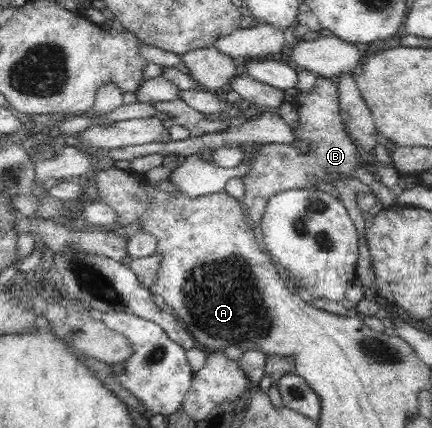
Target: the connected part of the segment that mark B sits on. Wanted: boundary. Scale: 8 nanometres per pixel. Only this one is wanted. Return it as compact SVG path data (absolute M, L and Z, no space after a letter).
M317 76L314 88L308 93L298 93L291 105L298 112L298 126L292 128L294 138L302 140L309 151L302 154L291 143L266 144L252 151L250 172L242 177L242 206L251 223L261 221L270 197L275 193L289 189L317 189L320 183L331 183L335 186L336 180L357 178L355 169L368 166L361 158L339 115L339 98L334 80Z

